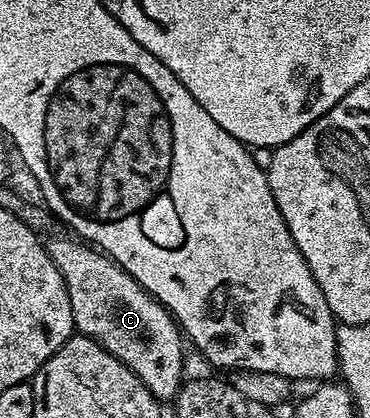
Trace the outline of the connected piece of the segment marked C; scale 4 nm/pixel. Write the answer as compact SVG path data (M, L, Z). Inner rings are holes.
M47 238L45 245L53 264L61 272L67 285L70 307L76 331L94 339L111 355L117 356L160 401L170 401L183 382L183 346L179 343L181 331L174 318L163 309L161 303L137 284L132 274L123 270L118 263L98 249L82 241L70 242L67 238Z

